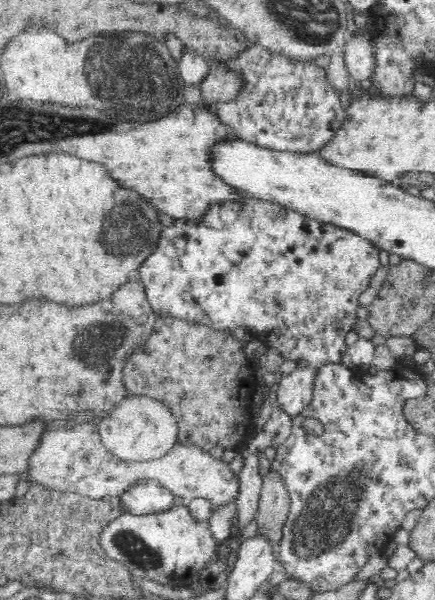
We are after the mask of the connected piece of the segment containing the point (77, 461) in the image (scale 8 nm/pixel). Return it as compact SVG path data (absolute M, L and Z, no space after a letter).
M98 423L58 428L60 430L50 430L42 436L40 446L30 456L30 470L26 474L32 481L42 482L43 486L50 486L50 489L102 499L120 497L128 488L150 481L184 502L206 498L218 507L237 499L240 482L238 475L233 473L228 463L214 460L208 452L196 445L177 442L158 459L130 461L108 451L102 442Z

